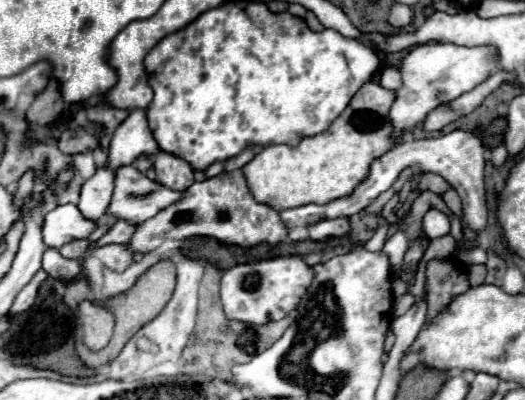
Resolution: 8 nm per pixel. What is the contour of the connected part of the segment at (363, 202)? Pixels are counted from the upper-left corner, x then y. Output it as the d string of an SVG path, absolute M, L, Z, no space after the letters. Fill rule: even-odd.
M452 131L448 135L440 135L434 139L418 139L418 141L410 139L410 141L404 141L400 145L394 145L382 157L374 159L366 179L350 195L334 199L326 205L310 203L310 205L280 211L280 219L286 225L286 229L294 229L294 227L308 227L308 225L314 225L314 223L324 221L324 219L352 217L352 215L364 211L380 193L390 189L392 183L398 179L398 175L406 167L418 165L422 171L442 175L458 191L458 195L462 199L462 221L466 223L468 229L472 229L474 233L480 233L486 227L486 215L488 215L486 199L484 199L484 163L486 163L484 145L478 137L474 137L468 131Z

